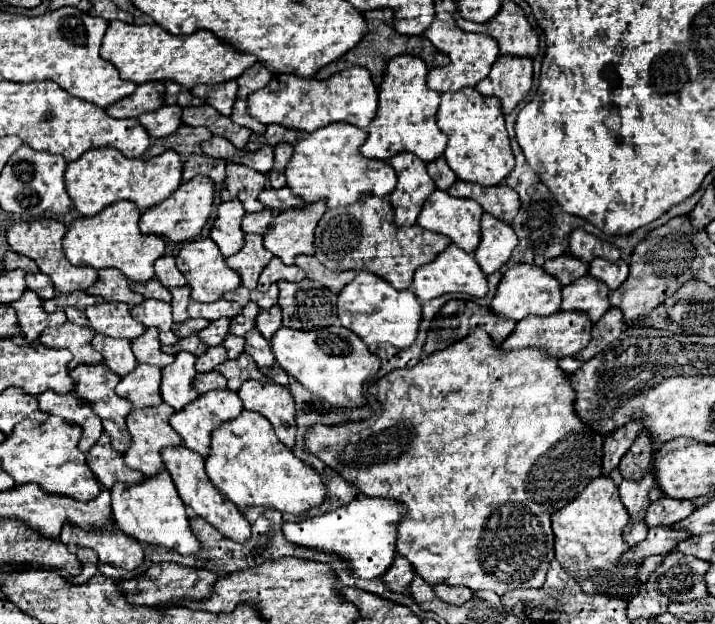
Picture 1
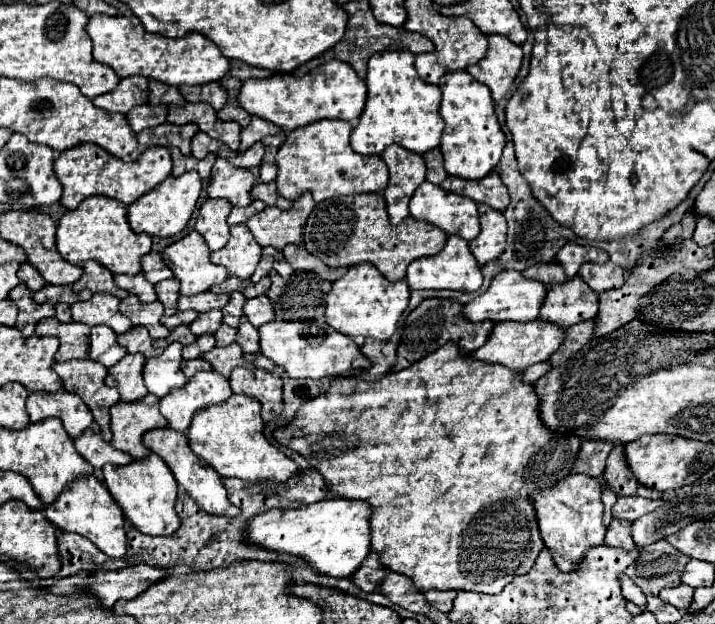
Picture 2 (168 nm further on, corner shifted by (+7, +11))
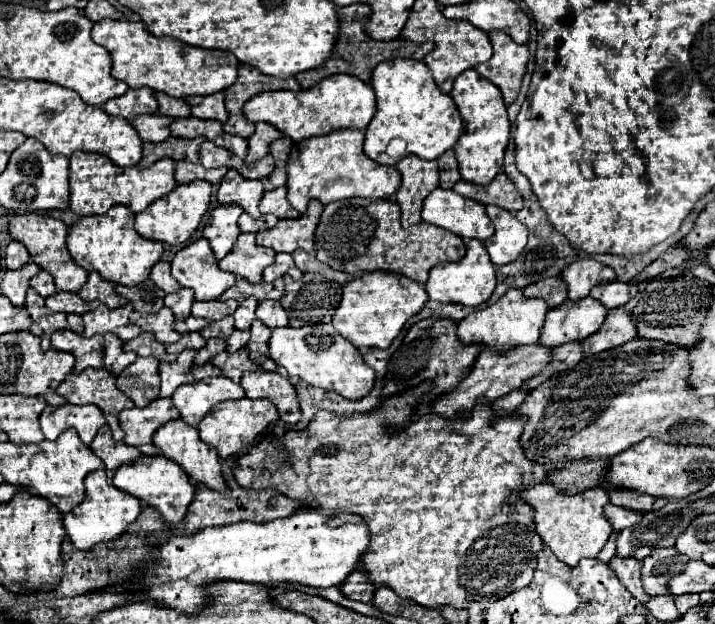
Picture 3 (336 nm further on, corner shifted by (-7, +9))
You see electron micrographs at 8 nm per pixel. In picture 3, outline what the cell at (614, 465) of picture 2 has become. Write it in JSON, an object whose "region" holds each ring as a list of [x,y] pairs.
{"region":[[[609,492],[609,500],[615,506],[635,510],[635,512],[651,512],[655,498],[653,496],[643,496],[639,492]]]}

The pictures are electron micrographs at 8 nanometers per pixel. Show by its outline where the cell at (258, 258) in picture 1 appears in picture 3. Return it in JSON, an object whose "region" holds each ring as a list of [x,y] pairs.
{"region":[[[241,234],[233,250],[219,260],[219,268],[249,280],[251,284],[259,284],[261,272],[265,266],[275,262],[275,252],[271,248],[263,248],[255,244],[255,234]]]}

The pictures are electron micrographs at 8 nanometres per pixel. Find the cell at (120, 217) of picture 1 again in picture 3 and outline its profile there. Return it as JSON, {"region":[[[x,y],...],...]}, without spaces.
{"region":[[[119,204],[113,206],[113,218],[109,214],[79,218],[79,222],[71,226],[67,236],[67,248],[71,258],[87,272],[97,270],[111,284],[121,284],[121,286],[141,284],[143,280],[149,278],[153,264],[161,260],[163,244],[139,236],[133,228],[133,218],[135,214]]]}

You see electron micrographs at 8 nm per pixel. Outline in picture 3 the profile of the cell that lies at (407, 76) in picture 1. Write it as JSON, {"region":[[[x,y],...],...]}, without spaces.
{"region":[[[385,60],[371,76],[377,112],[365,130],[363,152],[377,164],[395,164],[408,154],[437,160],[463,134],[463,120],[451,96],[439,92],[429,68],[417,60]]]}

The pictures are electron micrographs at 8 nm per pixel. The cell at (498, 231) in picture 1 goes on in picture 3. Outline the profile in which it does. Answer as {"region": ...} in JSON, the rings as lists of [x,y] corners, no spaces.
{"region":[[[487,206],[487,216],[495,226],[495,234],[485,240],[485,248],[491,262],[499,268],[513,262],[527,244],[527,228],[507,210],[499,206]]]}

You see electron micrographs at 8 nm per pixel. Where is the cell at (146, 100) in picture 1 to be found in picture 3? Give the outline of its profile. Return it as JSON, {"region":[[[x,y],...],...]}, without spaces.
{"region":[[[129,88],[123,96],[109,100],[103,110],[111,116],[119,116],[125,120],[133,120],[139,114],[155,114],[157,112],[157,100],[151,88]]]}

